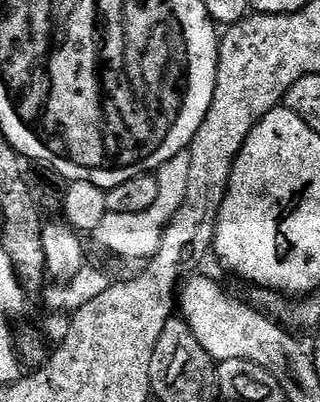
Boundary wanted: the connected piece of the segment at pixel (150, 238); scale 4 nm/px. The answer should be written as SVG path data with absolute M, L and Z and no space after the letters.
M187 152L174 156L162 164L156 179L158 180L158 200L146 208L146 212L137 214L107 214L102 216L102 224L94 232L96 242L104 250L117 254L120 258L155 258L158 244L162 244L162 232L170 224L174 212L182 208L182 200L186 200L186 183L190 177L190 156Z

